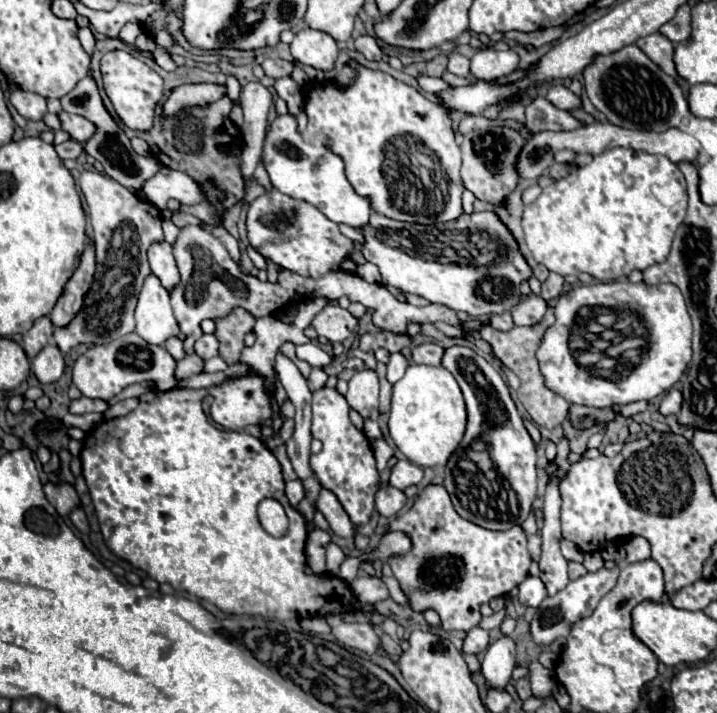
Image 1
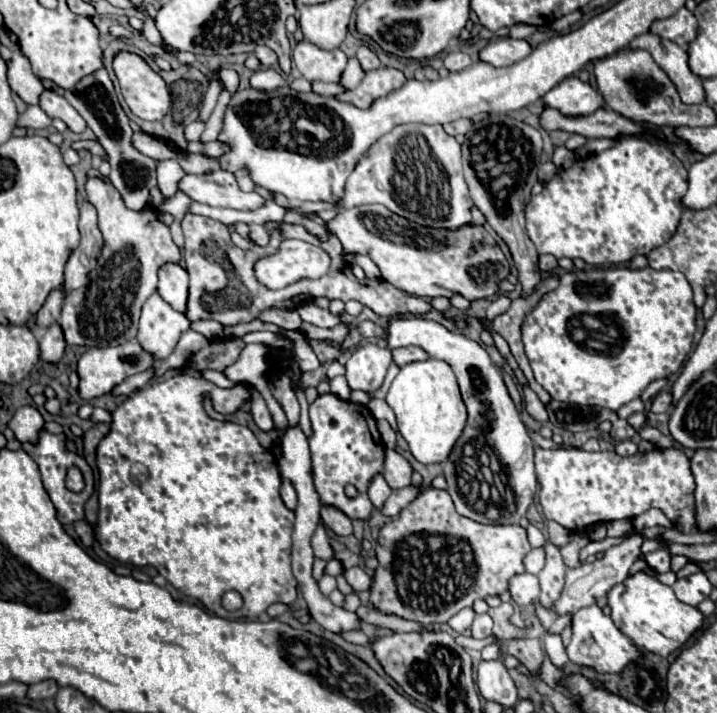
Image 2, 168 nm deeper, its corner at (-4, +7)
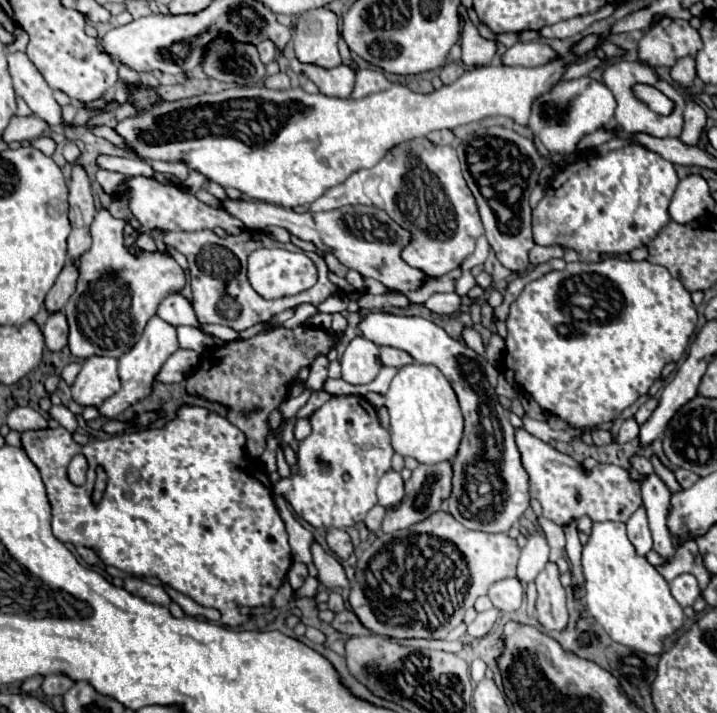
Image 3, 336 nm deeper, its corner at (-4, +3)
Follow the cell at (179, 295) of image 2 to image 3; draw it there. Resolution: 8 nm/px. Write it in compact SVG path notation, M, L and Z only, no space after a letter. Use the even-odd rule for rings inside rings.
M179 293L167 297L167 299L159 305L157 315L159 315L163 321L167 321L169 325L173 325L173 327L179 327L179 325L199 327L191 303L189 303L183 295L179 295Z

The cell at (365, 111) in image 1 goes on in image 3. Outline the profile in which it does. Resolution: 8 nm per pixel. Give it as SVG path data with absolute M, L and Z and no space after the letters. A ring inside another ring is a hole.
M413 139L393 147L385 161L379 161L373 169L355 171L347 181L313 201L311 211L331 211L355 203L383 209L411 233L411 241L403 247L401 257L427 277L441 277L457 269L473 253L477 237L483 235L475 197L461 175L455 149L437 147L427 139Z

